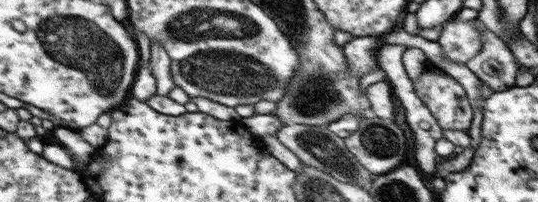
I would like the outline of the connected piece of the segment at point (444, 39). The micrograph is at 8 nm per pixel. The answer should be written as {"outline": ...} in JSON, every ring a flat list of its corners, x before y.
{"outline":[[449,20,438,38,444,55,453,62,466,64,482,47,480,32,474,26,474,20]]}

